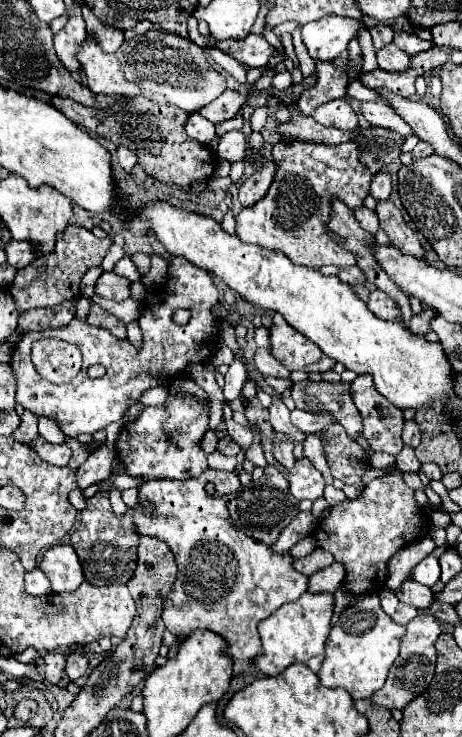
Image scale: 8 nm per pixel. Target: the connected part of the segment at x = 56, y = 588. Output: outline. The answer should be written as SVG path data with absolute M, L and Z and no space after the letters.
M59 544L49 548L43 554L39 568L49 578L53 592L75 592L85 580L81 564L71 544Z

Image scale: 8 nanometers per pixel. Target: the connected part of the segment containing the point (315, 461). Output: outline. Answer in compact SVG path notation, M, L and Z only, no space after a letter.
M307 434L303 447L304 456L322 473L325 483L327 485L333 484L333 477L318 434Z

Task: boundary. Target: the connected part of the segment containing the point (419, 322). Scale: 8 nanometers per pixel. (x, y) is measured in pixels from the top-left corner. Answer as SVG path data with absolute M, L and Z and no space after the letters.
M423 310L423 312L419 312L417 316L411 318L409 328L411 328L415 334L427 334L427 332L431 332L429 322L431 322L433 318L435 318L435 312L433 312L433 310Z

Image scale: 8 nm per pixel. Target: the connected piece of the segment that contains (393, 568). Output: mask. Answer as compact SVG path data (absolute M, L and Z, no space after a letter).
M427 536L421 540L413 540L413 544L405 544L387 564L387 586L391 590L401 588L401 584L411 576L413 568L435 550L435 542Z

